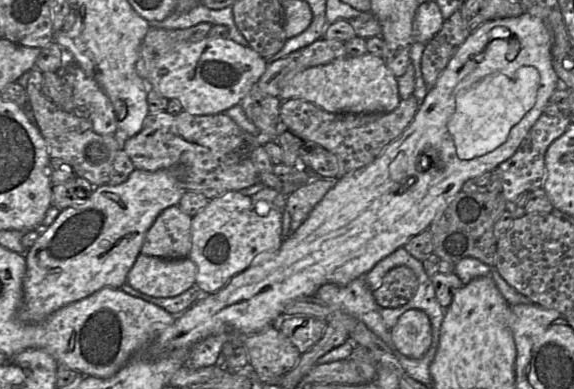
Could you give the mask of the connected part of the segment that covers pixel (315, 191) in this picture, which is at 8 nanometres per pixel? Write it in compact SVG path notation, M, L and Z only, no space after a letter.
M337 178L317 180L300 186L290 193L286 199L286 210L291 215L289 235L294 233L307 219L314 207L325 194L335 185Z

